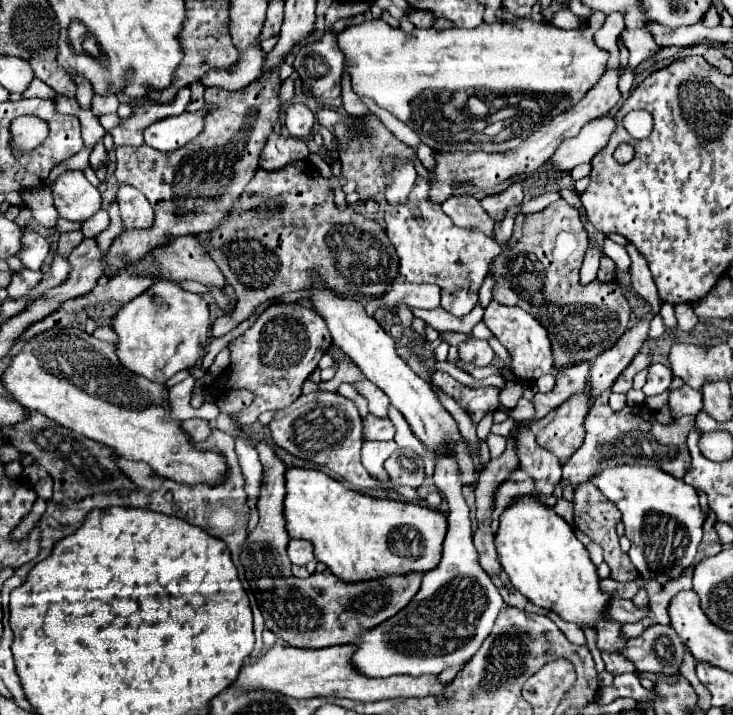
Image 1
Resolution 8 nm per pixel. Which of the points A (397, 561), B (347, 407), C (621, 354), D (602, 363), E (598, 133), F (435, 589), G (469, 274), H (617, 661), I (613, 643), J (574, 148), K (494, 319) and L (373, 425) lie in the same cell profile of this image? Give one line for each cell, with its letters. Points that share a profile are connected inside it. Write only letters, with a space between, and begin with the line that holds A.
A
B
C D
E J
F
G
H
I
K
L

